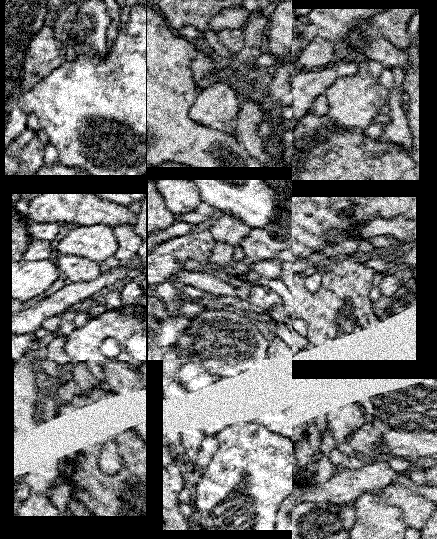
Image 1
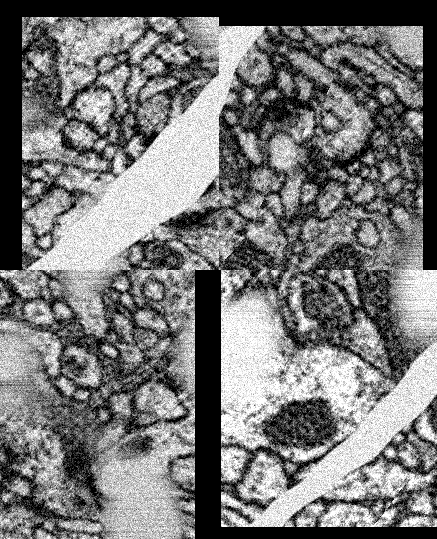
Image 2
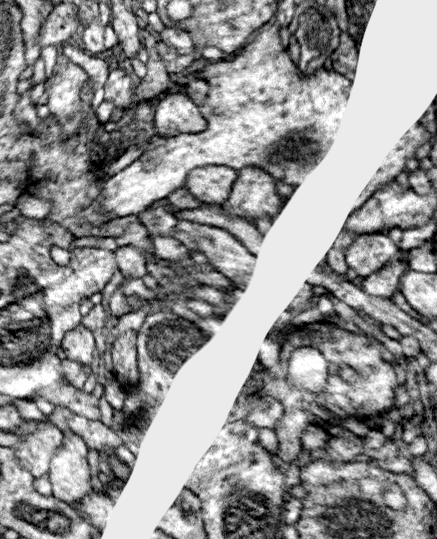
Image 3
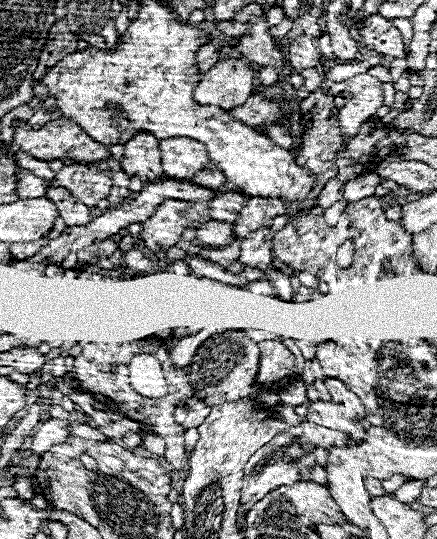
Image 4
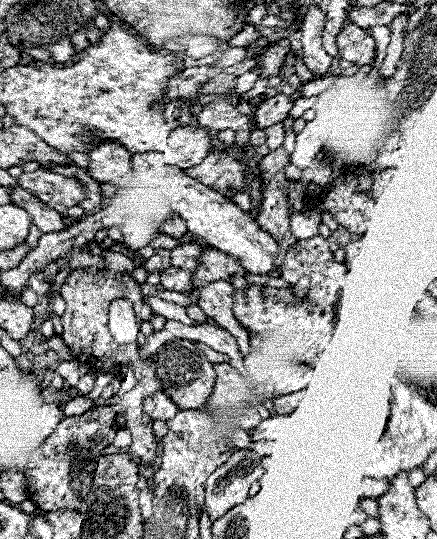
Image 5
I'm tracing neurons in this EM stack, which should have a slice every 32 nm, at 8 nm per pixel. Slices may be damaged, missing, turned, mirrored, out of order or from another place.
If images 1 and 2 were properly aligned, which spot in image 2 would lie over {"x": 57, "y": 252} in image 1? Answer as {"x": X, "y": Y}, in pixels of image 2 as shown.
{"x": 400, "y": 505}

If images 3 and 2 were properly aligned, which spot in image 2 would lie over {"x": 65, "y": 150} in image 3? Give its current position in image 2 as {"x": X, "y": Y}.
{"x": 34, "y": 424}

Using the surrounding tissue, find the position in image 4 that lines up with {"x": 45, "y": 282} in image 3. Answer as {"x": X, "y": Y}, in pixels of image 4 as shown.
{"x": 371, "y": 344}

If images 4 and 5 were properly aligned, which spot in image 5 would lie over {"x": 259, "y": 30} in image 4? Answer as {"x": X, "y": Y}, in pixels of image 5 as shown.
{"x": 223, "y": 100}

